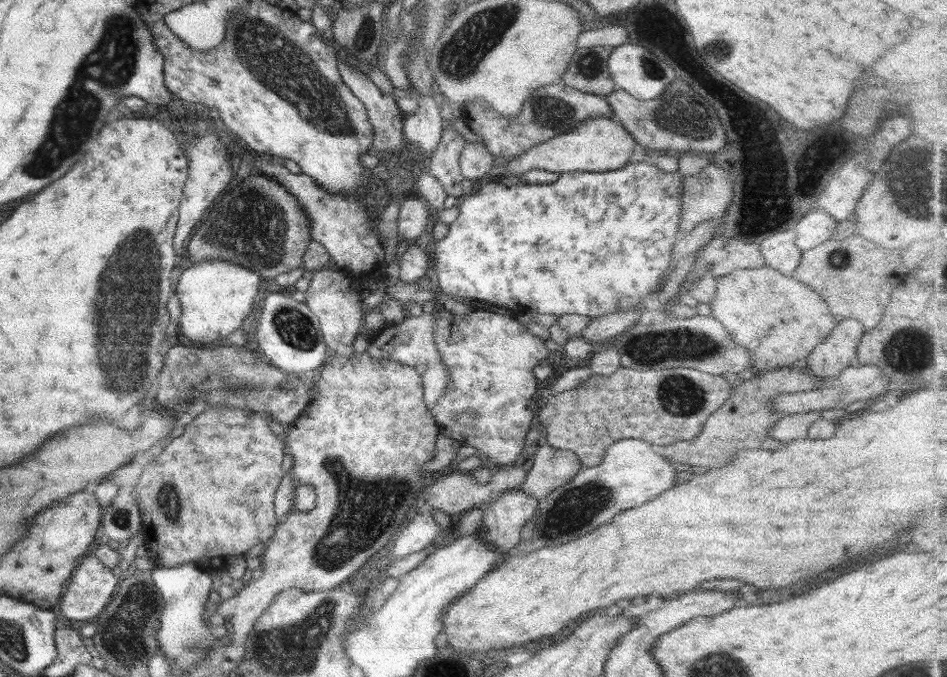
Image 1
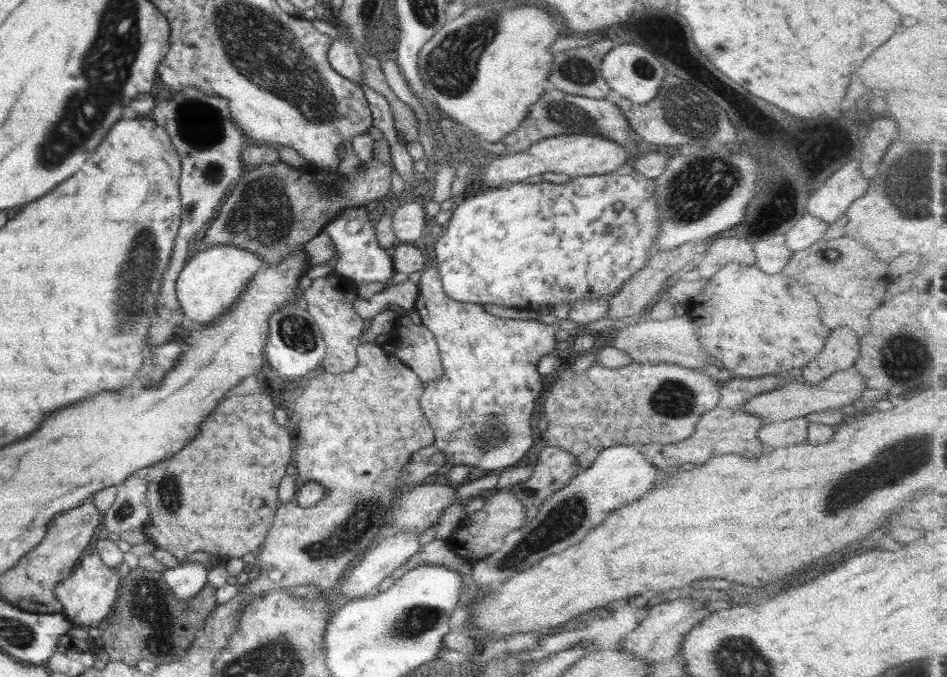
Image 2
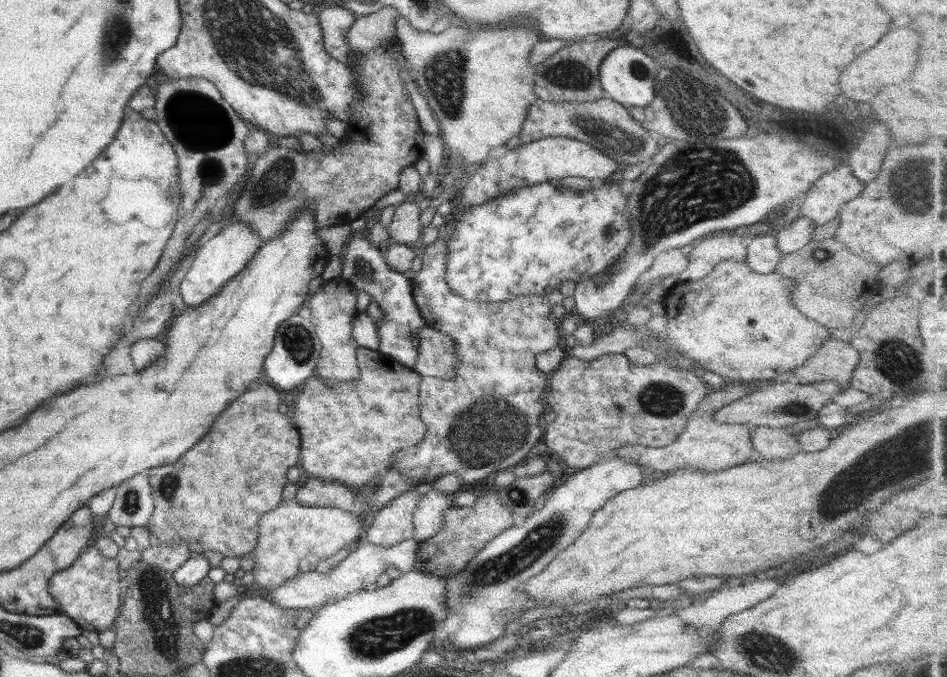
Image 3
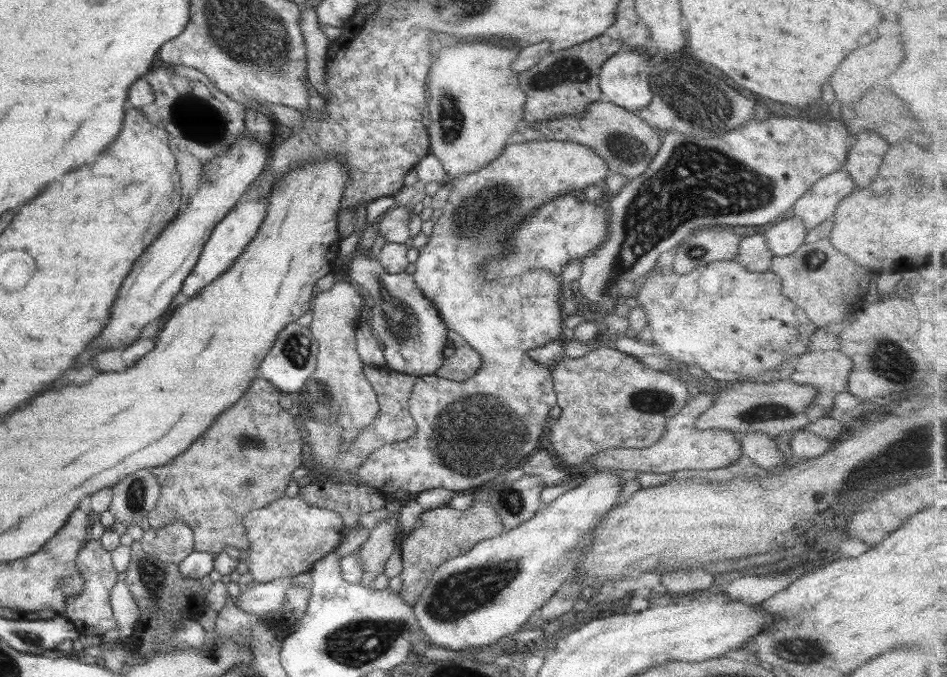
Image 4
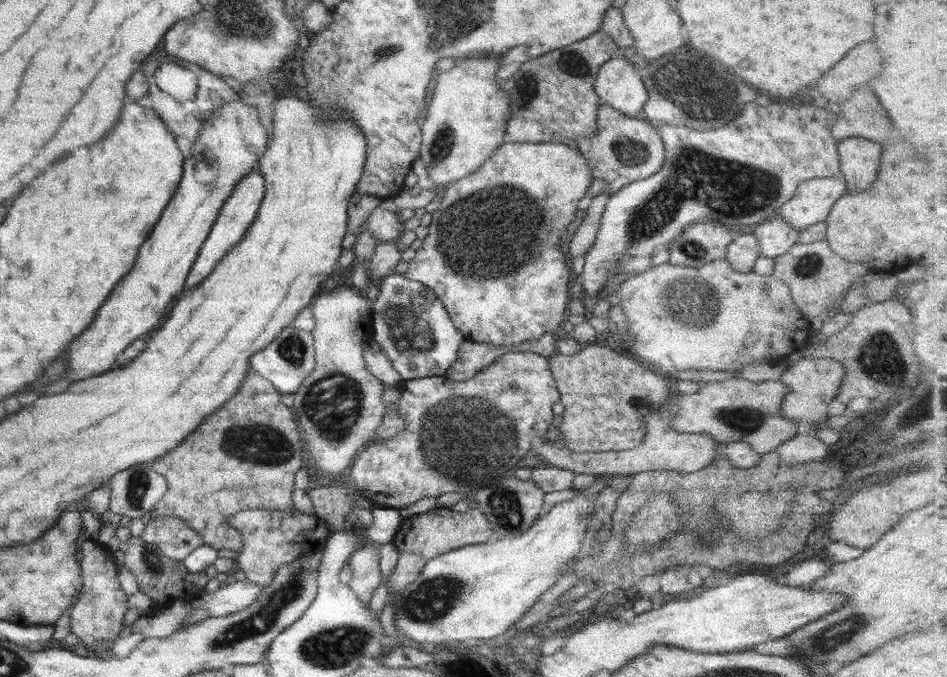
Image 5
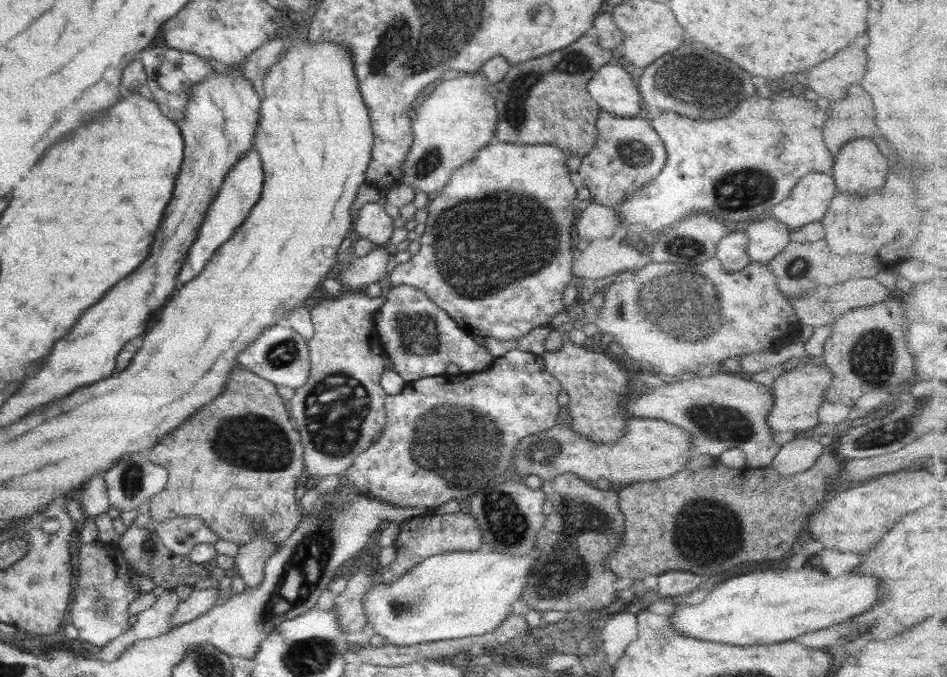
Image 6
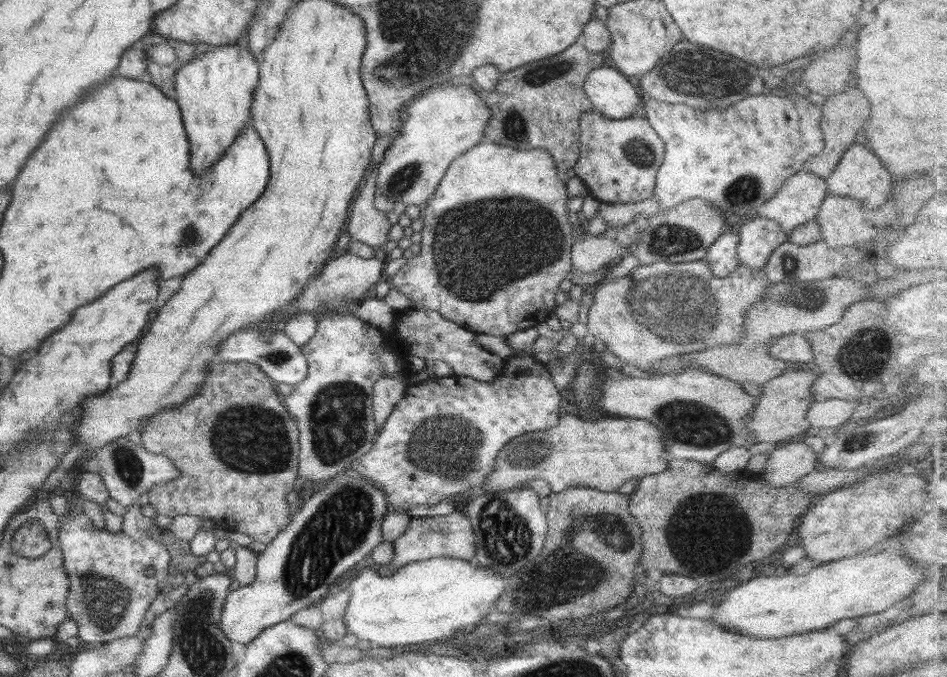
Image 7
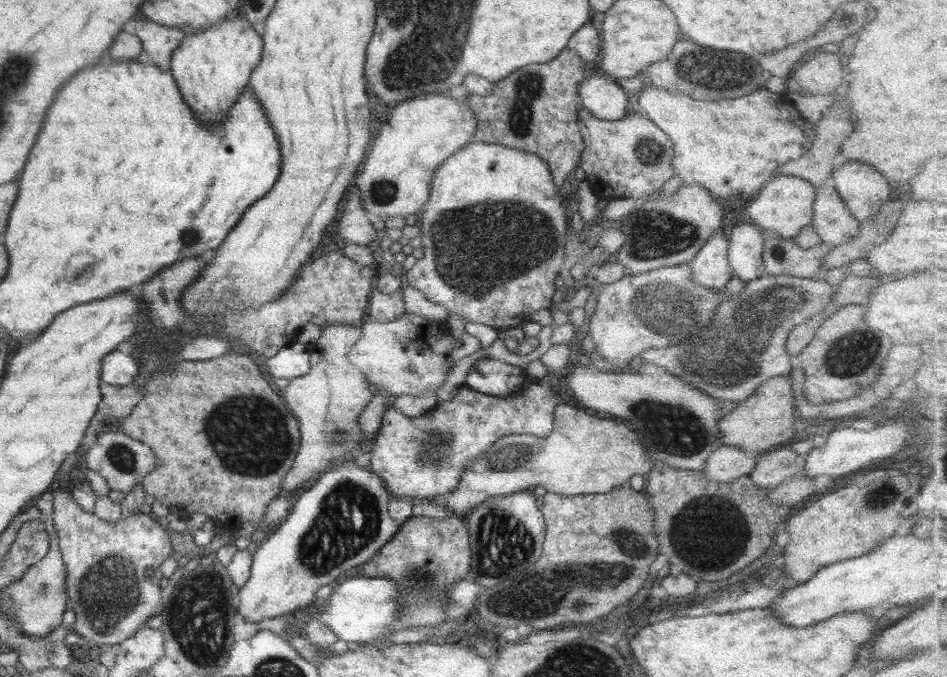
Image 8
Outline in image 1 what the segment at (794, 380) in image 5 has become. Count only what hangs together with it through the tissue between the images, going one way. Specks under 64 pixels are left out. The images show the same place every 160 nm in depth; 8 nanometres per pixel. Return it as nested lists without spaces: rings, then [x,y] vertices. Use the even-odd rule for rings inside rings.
[[[846,318],[807,357],[809,373],[813,377],[832,382],[847,367],[858,367],[856,346],[862,338],[862,324],[854,318]]]

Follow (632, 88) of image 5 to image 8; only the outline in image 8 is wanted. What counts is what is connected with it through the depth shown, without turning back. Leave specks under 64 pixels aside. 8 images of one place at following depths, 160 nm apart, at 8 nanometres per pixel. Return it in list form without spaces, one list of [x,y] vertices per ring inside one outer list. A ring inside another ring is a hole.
[[[598,69],[581,81],[579,95],[582,108],[600,120],[622,120],[627,114],[627,109],[631,109],[627,95],[618,80]]]

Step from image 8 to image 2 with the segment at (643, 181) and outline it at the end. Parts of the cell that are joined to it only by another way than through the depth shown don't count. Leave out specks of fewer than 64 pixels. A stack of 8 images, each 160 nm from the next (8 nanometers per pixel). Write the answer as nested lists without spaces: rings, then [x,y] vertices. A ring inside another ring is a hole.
[[[547,87],[544,94],[530,105],[529,113],[520,123],[518,130],[503,136],[501,141],[507,148],[506,153],[509,154],[522,152],[539,140],[561,134],[598,134],[625,147],[630,142],[628,131],[634,129],[630,127],[620,108],[612,101],[573,95]]]

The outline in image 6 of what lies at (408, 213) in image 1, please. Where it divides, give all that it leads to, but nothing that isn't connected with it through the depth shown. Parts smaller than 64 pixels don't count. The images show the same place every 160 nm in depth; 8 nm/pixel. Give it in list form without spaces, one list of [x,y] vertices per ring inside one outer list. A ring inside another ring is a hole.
[[[367,202],[359,208],[359,212],[358,219],[354,220],[352,226],[356,232],[362,238],[371,240],[376,246],[389,246],[395,227],[384,206],[376,202]]]

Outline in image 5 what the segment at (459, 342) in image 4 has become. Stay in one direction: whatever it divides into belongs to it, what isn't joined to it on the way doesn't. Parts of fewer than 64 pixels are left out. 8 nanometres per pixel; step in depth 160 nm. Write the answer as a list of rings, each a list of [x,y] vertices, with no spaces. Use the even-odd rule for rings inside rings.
[[[466,341],[458,350],[458,360],[446,370],[446,376],[461,381],[473,378],[482,368],[487,368],[498,356],[502,356],[510,348],[494,347],[484,343]]]

